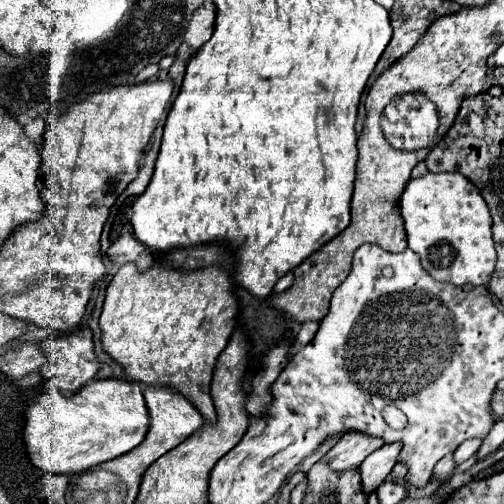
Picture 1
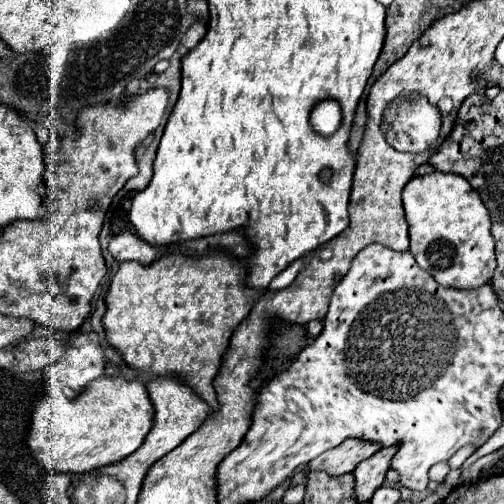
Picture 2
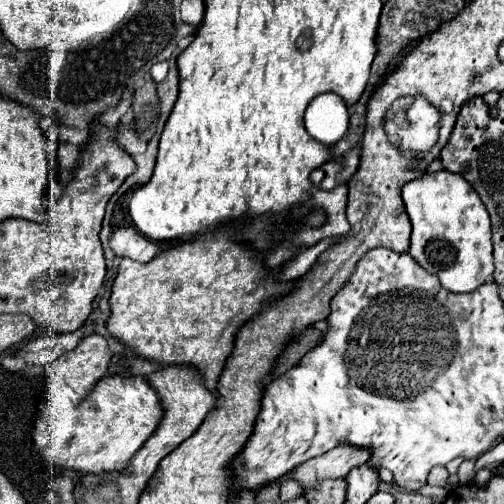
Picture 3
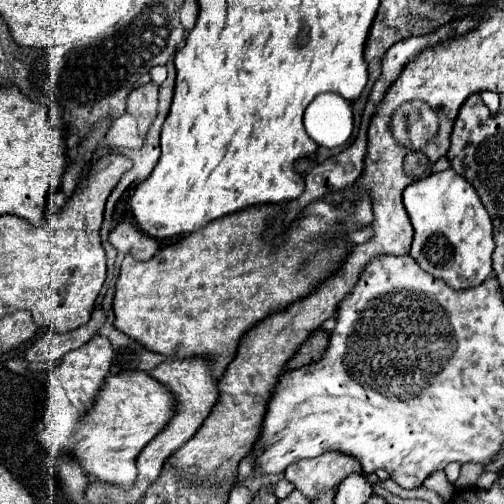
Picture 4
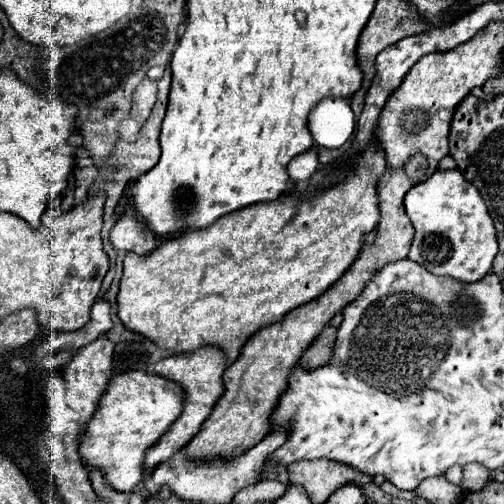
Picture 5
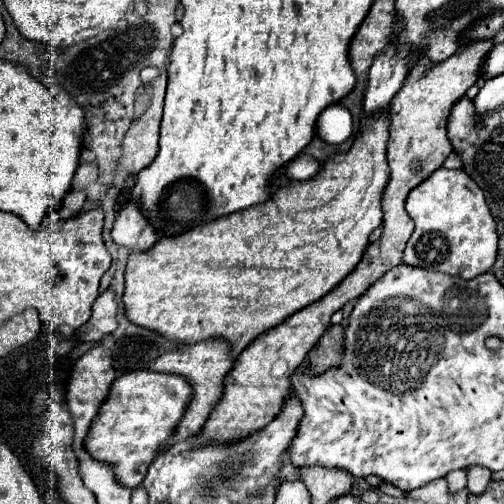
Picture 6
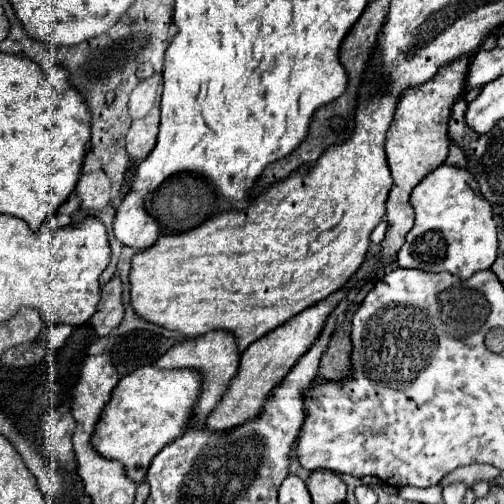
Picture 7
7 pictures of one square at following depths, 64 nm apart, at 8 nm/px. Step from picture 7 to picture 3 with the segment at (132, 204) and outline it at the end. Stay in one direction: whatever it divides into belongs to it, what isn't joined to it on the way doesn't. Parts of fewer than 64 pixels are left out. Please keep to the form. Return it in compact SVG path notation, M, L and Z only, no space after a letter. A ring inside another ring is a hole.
M134 228L116 230L110 238L110 248L116 256L138 260L138 262L150 262L158 252L158 246L152 240L144 238Z

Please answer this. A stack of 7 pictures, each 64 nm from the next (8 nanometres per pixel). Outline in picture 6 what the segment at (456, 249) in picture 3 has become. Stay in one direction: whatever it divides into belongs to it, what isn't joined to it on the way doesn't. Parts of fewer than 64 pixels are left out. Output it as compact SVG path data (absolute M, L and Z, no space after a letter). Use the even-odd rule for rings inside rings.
M438 168L406 198L406 212L416 228L404 250L404 264L472 280L494 266L496 226L480 188L462 170Z

